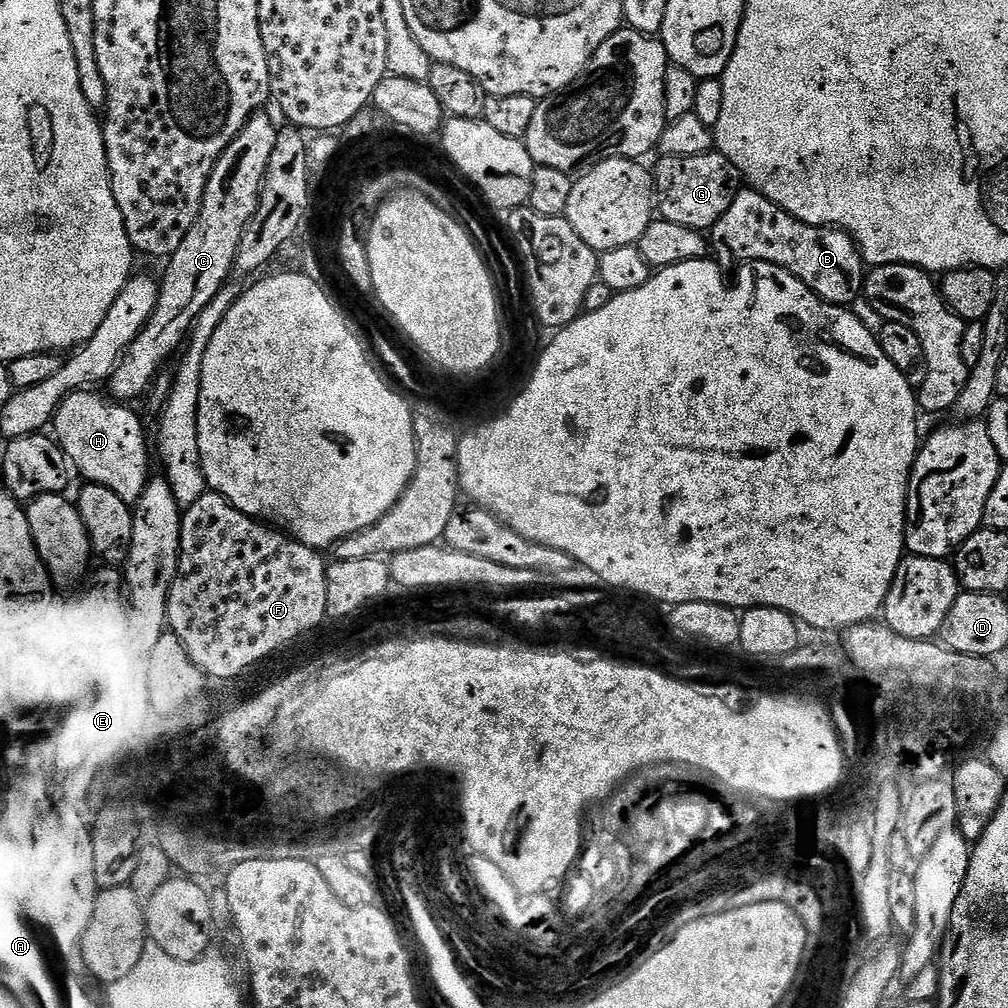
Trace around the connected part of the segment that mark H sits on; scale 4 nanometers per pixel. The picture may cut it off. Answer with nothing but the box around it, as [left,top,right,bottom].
[54,386,152,502]

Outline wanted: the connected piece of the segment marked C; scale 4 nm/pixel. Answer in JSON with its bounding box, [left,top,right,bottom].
[110,115,277,398]

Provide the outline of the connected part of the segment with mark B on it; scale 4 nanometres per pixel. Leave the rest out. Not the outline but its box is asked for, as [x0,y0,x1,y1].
[710,186,866,306]

